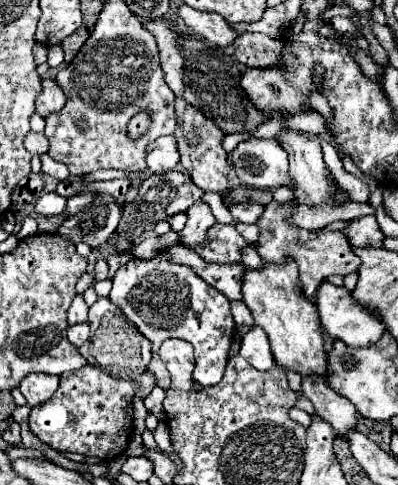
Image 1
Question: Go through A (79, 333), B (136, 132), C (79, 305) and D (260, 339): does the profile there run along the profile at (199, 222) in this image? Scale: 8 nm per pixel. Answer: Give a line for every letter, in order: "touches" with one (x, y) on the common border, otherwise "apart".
A: apart
B: apart
C: apart
D: apart

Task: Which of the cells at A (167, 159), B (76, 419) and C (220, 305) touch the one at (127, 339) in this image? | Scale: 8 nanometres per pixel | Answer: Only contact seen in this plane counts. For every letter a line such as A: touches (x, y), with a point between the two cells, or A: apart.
A: apart
B: touches (112, 375)
C: touches (135, 327)

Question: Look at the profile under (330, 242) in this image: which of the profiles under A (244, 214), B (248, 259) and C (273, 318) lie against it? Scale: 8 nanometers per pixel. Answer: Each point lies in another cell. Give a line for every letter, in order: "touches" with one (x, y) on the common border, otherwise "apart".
A: touches (260, 215)
B: touches (259, 254)
C: touches (298, 272)

